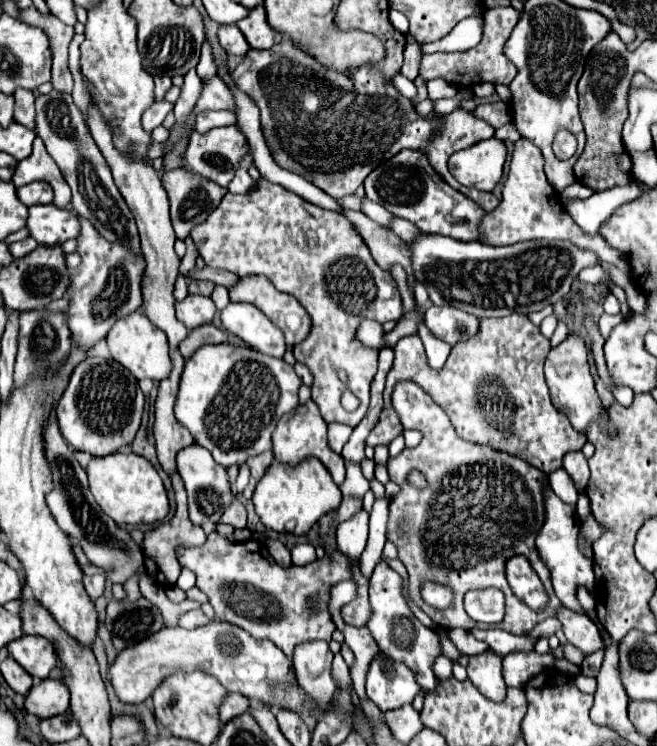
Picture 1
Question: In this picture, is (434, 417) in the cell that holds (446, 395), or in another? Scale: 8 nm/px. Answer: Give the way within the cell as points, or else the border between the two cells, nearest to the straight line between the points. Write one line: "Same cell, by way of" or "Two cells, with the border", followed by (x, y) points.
Two cells, with the border (409, 381), (420, 386), (426, 394), (432, 397), (432, 400), (449, 416), (456, 434), (466, 441)

